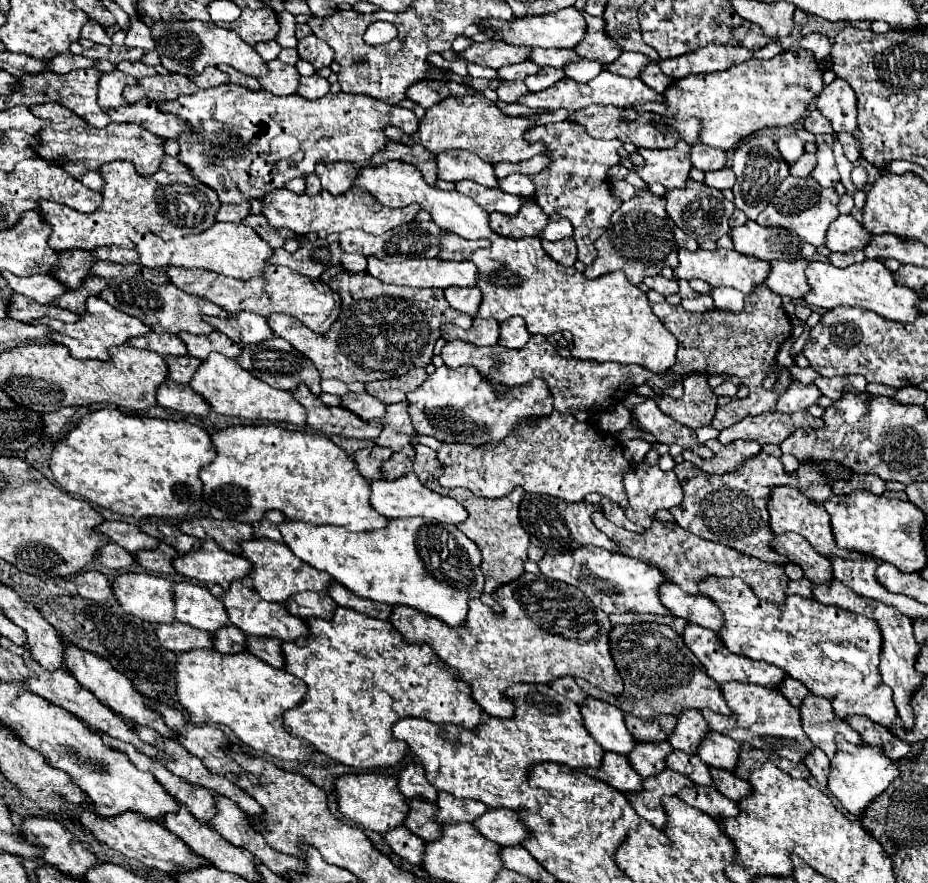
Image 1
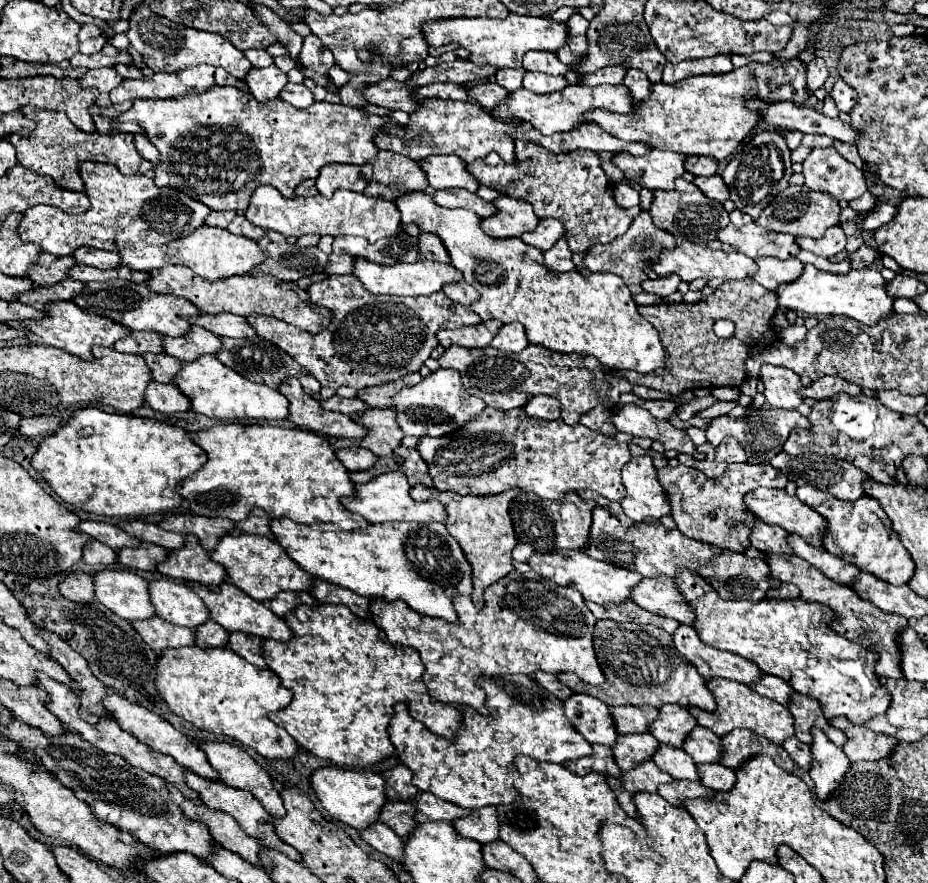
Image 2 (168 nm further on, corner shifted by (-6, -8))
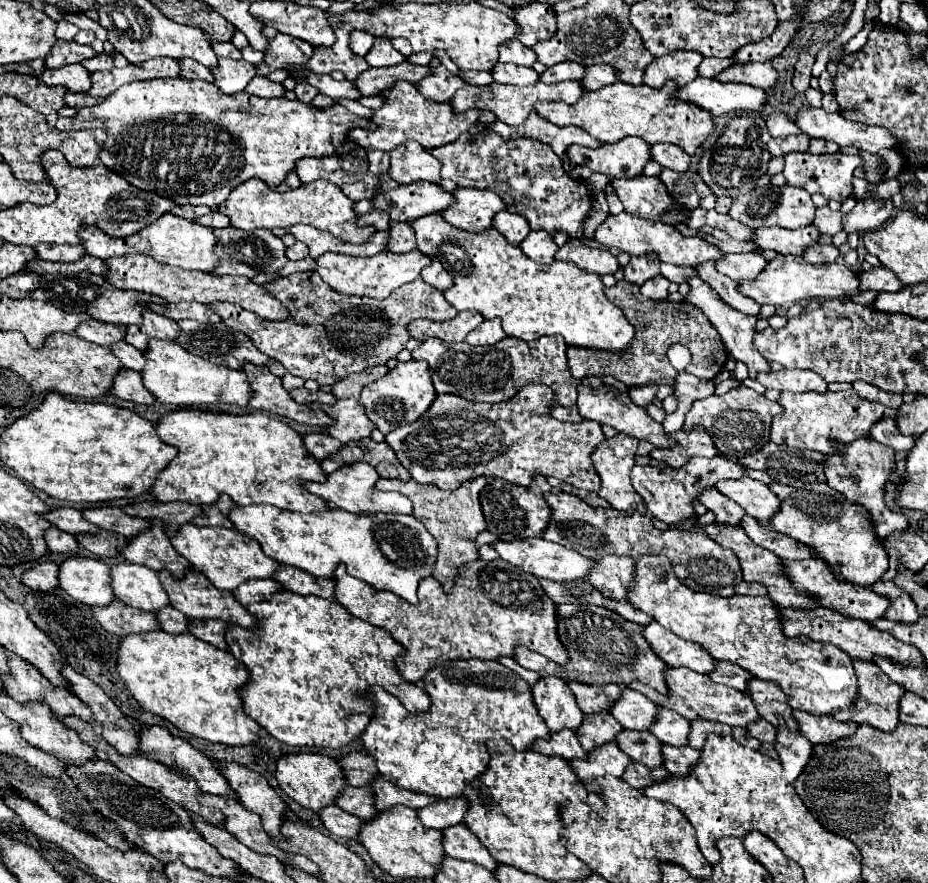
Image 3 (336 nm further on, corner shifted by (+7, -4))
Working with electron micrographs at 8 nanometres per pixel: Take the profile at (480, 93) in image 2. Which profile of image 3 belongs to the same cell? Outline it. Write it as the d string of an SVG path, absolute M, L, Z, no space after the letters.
M437 58L431 60L431 68L435 70L435 74L431 74L431 78L423 78L423 82L415 84L423 96L433 98L437 102L451 102L453 96L457 94L457 90L467 86L467 82L461 76L451 74Z

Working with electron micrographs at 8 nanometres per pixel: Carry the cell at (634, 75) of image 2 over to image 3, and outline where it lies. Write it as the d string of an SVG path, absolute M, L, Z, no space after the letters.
M599 64L599 66L591 66L583 78L583 84L587 86L589 92L593 90L599 90L607 84L613 84L613 82L619 82L619 72L609 66L609 64Z

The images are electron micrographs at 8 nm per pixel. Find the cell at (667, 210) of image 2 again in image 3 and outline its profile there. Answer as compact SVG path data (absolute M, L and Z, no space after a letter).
M639 176L629 180L613 178L611 184L615 186L627 214L669 226L687 224L689 220L691 212L667 192L667 186L659 176Z

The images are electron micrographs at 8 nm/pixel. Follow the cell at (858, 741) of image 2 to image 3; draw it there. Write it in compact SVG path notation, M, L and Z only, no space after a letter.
M795 710L793 714L799 722L799 732L813 744L833 744L837 740L843 740L843 738L855 734L855 730L859 728L859 724L855 724L855 722L839 722L833 716L819 718L815 714L799 712L799 710Z

